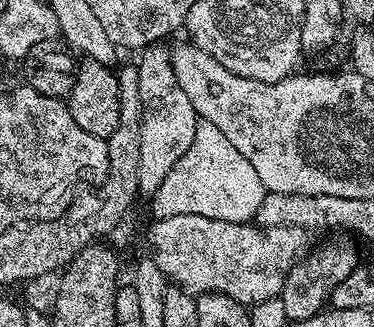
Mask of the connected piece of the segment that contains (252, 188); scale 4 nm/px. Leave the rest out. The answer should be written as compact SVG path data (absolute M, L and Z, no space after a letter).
M199 119L196 125L196 137L192 137L192 145L188 145L188 153L172 165L172 173L164 177L164 185L152 196L154 203L154 219L164 217L180 217L180 213L192 213L196 217L212 217L216 221L232 221L233 223L249 223L254 218L256 209L260 209L260 201L264 201L267 189L260 181L260 176L252 165L248 165L248 157L224 137L224 133L212 121Z

